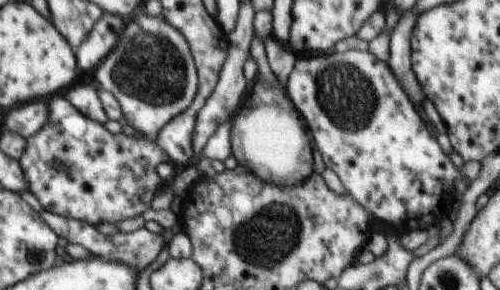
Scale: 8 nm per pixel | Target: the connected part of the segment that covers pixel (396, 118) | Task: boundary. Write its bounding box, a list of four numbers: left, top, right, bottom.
[286,48,480,230]

